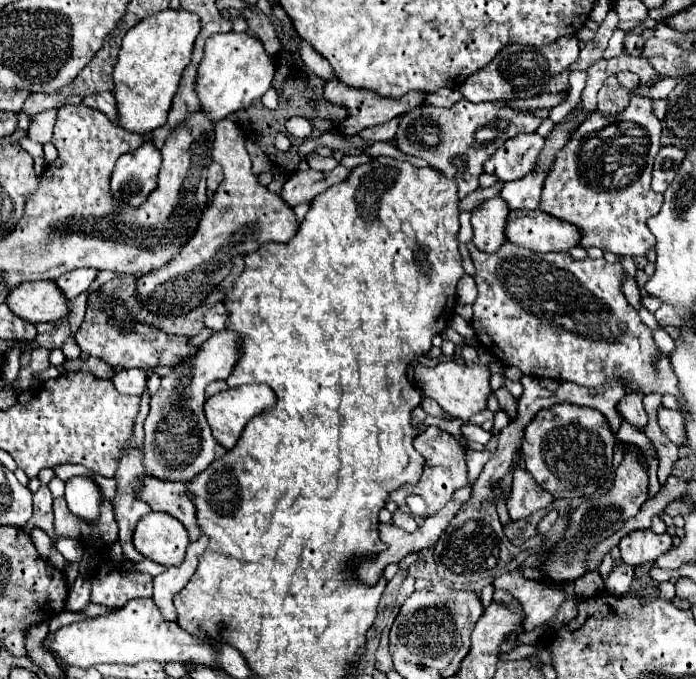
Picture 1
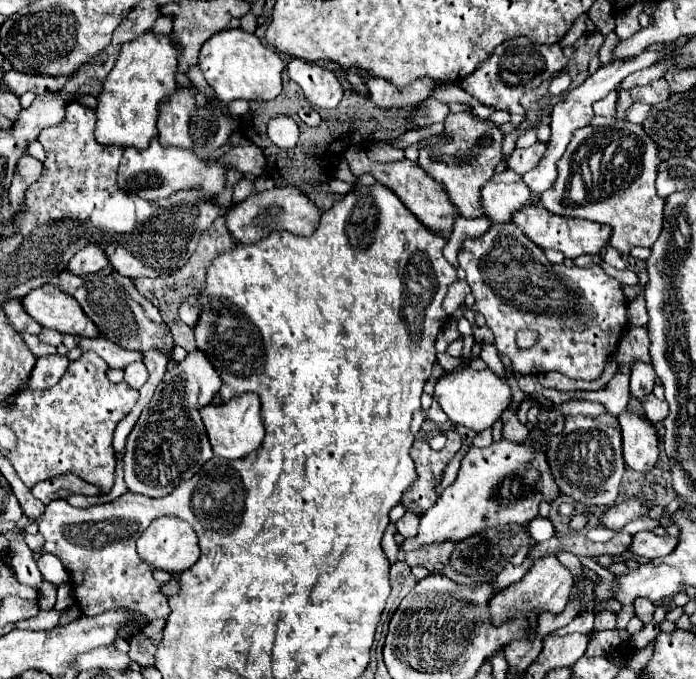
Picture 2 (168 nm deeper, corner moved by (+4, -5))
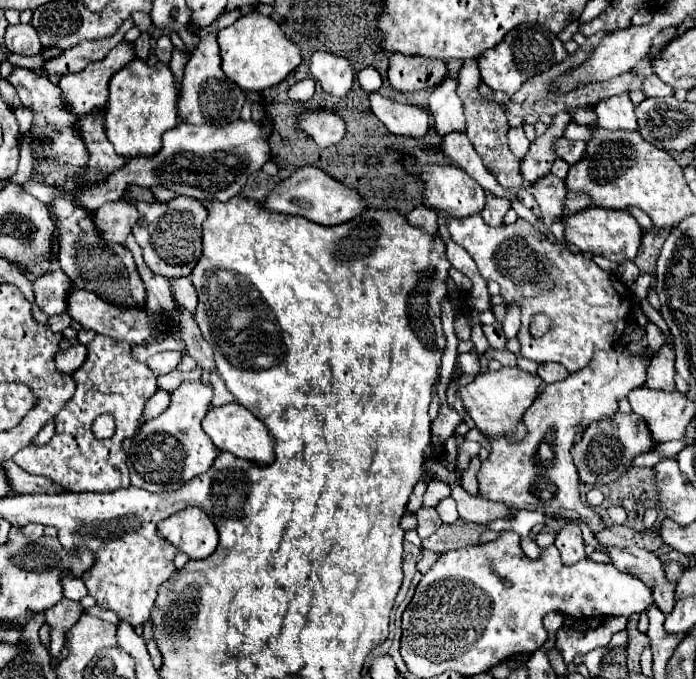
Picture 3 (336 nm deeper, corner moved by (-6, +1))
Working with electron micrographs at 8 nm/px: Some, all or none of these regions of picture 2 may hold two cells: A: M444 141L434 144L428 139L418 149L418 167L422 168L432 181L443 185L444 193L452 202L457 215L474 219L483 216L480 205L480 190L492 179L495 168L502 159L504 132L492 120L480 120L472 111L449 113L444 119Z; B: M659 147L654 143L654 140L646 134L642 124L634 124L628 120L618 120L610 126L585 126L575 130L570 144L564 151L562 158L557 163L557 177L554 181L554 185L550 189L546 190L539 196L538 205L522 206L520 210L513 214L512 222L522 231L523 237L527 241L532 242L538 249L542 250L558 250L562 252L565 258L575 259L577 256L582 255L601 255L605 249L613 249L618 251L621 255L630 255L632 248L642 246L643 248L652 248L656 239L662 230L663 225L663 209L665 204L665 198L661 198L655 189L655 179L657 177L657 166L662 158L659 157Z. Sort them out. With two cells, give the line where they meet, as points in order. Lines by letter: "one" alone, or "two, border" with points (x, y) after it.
A: one
B: two, border (538, 204), (558, 216), (583, 218), (604, 224), (610, 230), (606, 238), (608, 247)

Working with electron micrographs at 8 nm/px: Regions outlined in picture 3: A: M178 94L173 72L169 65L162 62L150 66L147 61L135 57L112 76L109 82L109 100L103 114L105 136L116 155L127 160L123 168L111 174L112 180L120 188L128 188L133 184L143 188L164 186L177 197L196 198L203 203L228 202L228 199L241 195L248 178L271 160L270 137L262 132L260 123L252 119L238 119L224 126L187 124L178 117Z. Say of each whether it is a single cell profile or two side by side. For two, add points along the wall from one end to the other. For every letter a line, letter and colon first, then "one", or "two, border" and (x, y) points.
A: two, border (181, 121), (161, 136), (162, 147), (154, 155), (140, 155), (127, 161)

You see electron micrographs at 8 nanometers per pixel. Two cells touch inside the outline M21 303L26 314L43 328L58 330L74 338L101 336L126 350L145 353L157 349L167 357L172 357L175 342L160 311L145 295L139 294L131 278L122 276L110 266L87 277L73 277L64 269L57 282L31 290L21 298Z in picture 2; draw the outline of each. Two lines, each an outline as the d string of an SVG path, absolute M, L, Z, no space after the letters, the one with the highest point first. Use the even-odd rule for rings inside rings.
M106 266L96 274L87 277L73 277L64 269L57 278L62 291L78 301L83 313L94 323L99 335L126 350L149 352L157 349L160 353L172 357L175 342L160 311L136 290L131 278L122 276L114 268Z
M56 281L31 290L21 298L21 303L26 314L43 328L58 330L61 334L74 338L100 336L78 301L62 291Z

